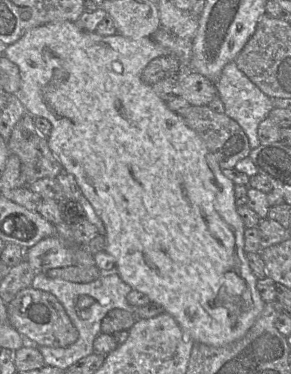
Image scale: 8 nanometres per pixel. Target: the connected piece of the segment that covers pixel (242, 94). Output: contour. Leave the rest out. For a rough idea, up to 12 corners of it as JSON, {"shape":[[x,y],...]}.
{"shape":[[236,65],[214,85],[225,111],[258,147],[258,126],[274,108]]}

